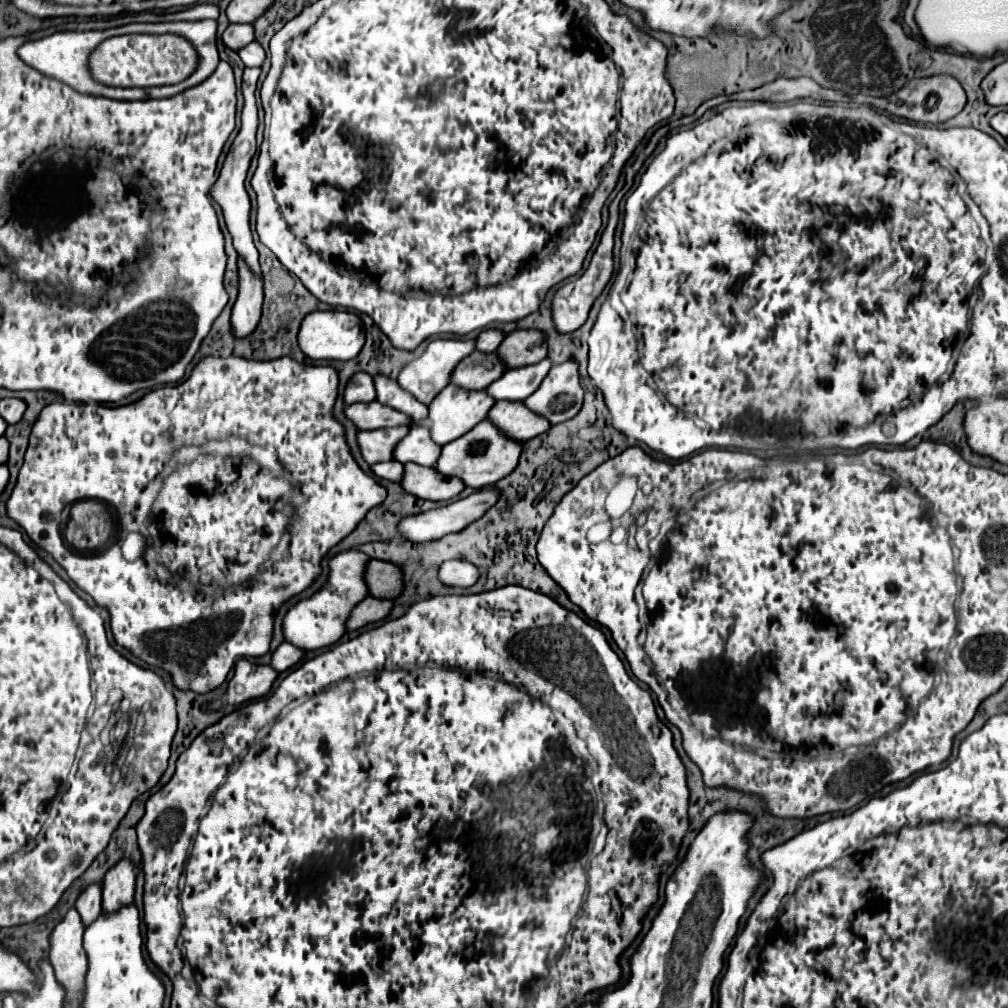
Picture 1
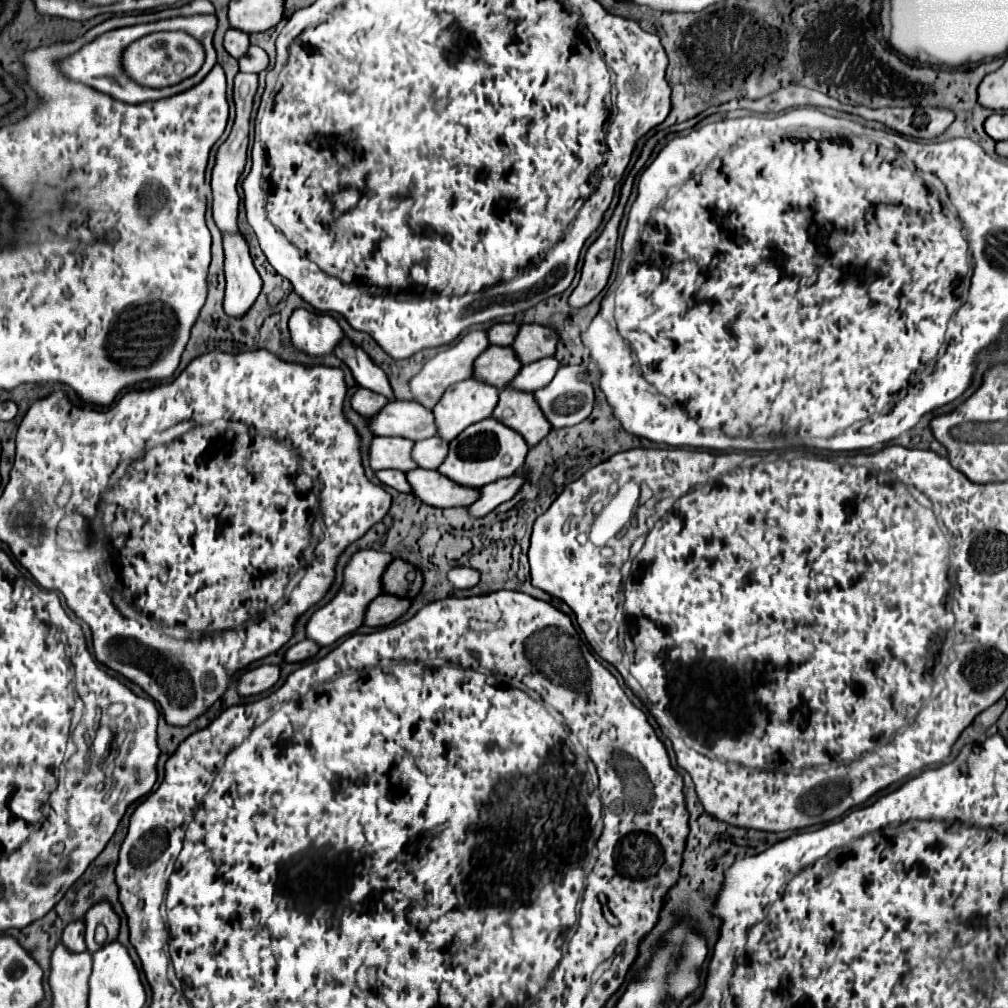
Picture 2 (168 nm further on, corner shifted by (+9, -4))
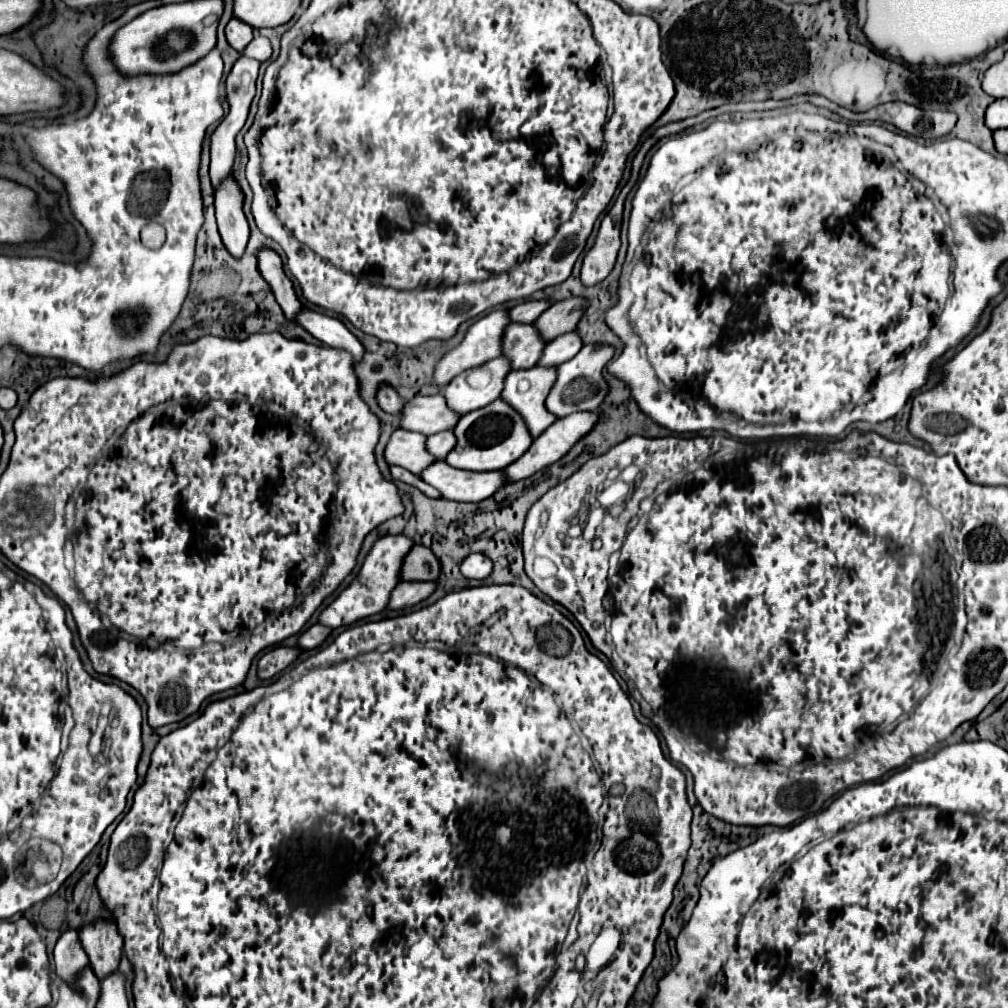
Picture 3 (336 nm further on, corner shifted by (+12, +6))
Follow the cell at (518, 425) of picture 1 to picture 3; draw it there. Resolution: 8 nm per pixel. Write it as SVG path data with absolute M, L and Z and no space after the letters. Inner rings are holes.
M539 366L529 370L511 370L505 378L501 398L523 416L533 438L537 438L557 420L557 416L545 408L545 398L553 386L553 378L555 368L541 370Z

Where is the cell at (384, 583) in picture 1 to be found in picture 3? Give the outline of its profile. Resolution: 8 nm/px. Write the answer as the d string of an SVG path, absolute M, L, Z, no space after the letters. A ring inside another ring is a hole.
M413 546L409 550L409 554L403 558L401 580L407 580L407 582L413 582L413 580L415 582L429 582L429 580L435 580L437 574L439 574L437 558L425 546Z

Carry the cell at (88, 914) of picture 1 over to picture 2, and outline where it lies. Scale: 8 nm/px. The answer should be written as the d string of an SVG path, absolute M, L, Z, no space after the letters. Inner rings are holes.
M70 922L64 928L62 934L62 944L70 950L70 952L86 952L86 944L84 944L84 922Z

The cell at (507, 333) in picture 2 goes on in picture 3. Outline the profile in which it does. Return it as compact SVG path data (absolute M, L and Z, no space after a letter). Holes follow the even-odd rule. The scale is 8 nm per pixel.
M523 302L523 304L517 304L515 308L509 310L509 320L511 322L521 322L521 324L531 324L543 310L549 308L551 302Z

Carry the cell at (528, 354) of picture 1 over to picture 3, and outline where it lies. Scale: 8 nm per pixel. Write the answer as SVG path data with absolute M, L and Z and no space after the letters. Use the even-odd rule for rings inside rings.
M569 298L569 302L557 302L551 304L549 310L545 310L535 322L533 326L537 328L539 336L545 342L551 342L553 338L573 332L577 318L581 318L585 310L585 300L583 298Z

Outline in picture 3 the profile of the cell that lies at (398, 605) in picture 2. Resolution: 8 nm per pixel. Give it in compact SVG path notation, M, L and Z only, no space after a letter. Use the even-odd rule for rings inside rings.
M399 582L387 602L387 610L403 610L419 604L435 590L435 582Z

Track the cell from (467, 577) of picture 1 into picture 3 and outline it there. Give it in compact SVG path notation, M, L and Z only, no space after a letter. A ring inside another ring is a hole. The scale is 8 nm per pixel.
M469 554L463 562L461 562L461 574L465 578L475 578L475 580L483 580L489 576L493 564L485 554Z

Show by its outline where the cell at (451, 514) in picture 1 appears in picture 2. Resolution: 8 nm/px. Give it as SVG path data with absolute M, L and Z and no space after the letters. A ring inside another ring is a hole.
M520 472L520 474L514 474L514 476L508 476L504 480L496 480L484 488L480 488L480 500L476 500L468 512L472 516L486 516L488 512L492 512L496 506L504 504L508 498L512 498L524 484L526 476Z

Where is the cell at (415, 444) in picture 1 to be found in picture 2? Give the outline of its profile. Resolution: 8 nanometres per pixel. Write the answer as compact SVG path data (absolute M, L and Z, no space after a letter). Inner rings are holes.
M440 436L426 438L426 440L420 440L414 444L412 456L420 468L438 470L438 466L448 456L448 444L444 444L444 440L440 440Z

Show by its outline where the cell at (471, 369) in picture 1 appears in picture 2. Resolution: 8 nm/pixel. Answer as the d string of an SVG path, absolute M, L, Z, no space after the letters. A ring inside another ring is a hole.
M490 346L476 360L474 376L482 378L488 384L502 390L512 382L512 376L516 376L516 372L520 372L520 368L522 368L522 364L510 346L504 346L504 348Z

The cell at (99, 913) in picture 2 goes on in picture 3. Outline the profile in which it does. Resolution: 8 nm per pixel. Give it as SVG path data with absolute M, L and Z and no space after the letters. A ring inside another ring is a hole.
M97 918L95 922L85 924L79 930L79 940L89 956L89 964L93 966L93 972L99 978L111 974L113 968L117 970L123 950L123 936L119 934L113 920Z

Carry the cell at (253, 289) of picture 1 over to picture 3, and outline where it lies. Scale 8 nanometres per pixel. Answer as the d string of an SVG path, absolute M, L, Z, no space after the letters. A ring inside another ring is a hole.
M233 178L215 192L215 216L225 248L239 260L249 240L249 224L243 214L243 192Z

